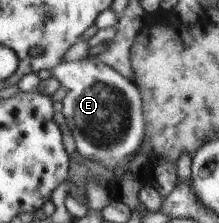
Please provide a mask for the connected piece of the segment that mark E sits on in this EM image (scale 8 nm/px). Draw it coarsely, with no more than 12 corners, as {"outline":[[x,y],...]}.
{"outline":[[105,62],[50,70],[79,154],[118,167],[146,133],[141,92]]}

